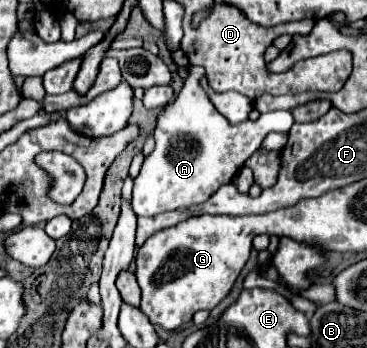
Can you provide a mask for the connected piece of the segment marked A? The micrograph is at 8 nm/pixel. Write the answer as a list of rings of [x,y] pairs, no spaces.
[[[193,67],[193,77],[185,81],[181,93],[169,101],[157,115],[155,149],[145,157],[141,173],[133,185],[133,211],[141,217],[191,207],[207,201],[221,185],[233,181],[243,163],[259,149],[261,141],[271,131],[289,131],[293,121],[291,111],[271,111],[257,121],[229,123],[205,91],[199,87],[199,79],[205,73],[201,67]]]

